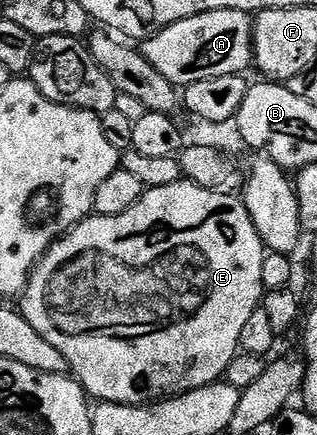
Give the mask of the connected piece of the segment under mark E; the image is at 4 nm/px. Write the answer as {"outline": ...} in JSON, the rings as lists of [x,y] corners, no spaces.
{"outline":[[[180,181],[173,185],[161,185],[160,187],[149,187],[144,190],[143,195],[137,201],[137,205],[133,205],[133,209],[125,209],[125,213],[121,213],[117,217],[105,217],[104,215],[96,215],[94,213],[82,219],[75,228],[67,234],[56,239],[48,251],[45,252],[39,264],[31,272],[31,279],[27,283],[27,288],[23,290],[21,296],[21,313],[25,317],[25,321],[29,321],[29,325],[33,325],[33,329],[37,329],[37,333],[41,333],[41,337],[45,337],[45,341],[49,341],[49,345],[55,346],[61,353],[61,357],[65,357],[70,374],[74,376],[80,387],[87,392],[92,400],[102,401],[104,403],[121,403],[124,405],[152,405],[158,404],[160,401],[171,399],[172,396],[181,396],[187,391],[201,389],[210,383],[218,383],[226,376],[229,369],[229,361],[233,361],[233,357],[240,354],[239,342],[241,341],[241,328],[248,323],[252,313],[261,306],[265,294],[265,288],[261,281],[261,261],[265,254],[265,248],[261,237],[257,233],[257,229],[253,225],[253,217],[249,217],[246,205],[243,204],[242,198],[238,194],[227,195],[224,191],[210,191],[209,189],[201,189],[197,184],[190,181]]]}

